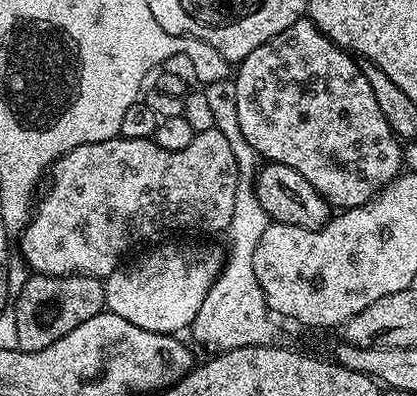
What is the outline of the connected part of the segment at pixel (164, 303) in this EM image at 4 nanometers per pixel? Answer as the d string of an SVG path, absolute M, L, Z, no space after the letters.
M223 245L156 246L141 262L122 264L104 282L107 313L122 316L122 320L130 320L130 324L138 324L146 332L179 335L180 330L191 327L225 261Z

